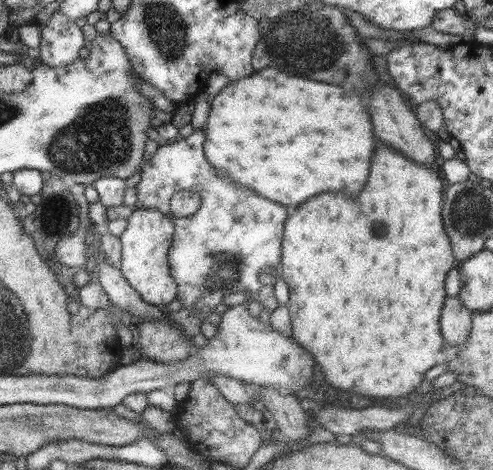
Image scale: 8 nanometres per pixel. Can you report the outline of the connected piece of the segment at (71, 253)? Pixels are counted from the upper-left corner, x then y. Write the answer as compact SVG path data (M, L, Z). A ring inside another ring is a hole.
M75 184L68 189L76 205L80 208L78 213L79 224L73 235L60 239L54 246L56 259L62 265L73 269L88 267L91 264L91 261L87 260L90 258L86 257L86 248L89 245L85 243L85 239L90 223L88 221L88 204L83 194L85 186L84 184Z

